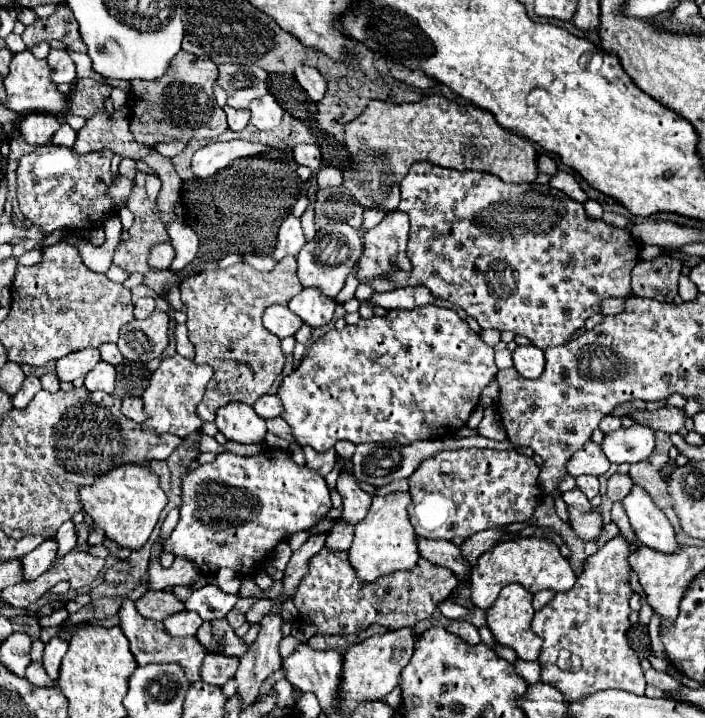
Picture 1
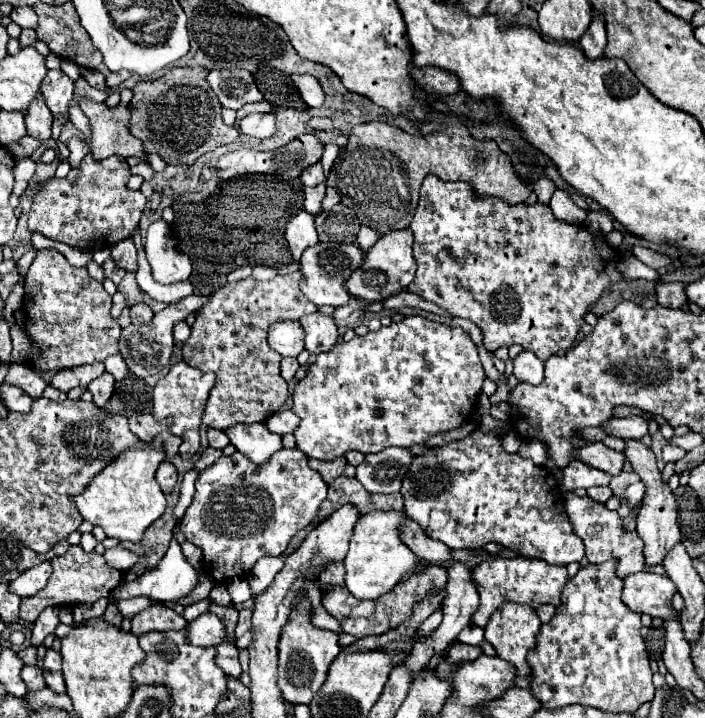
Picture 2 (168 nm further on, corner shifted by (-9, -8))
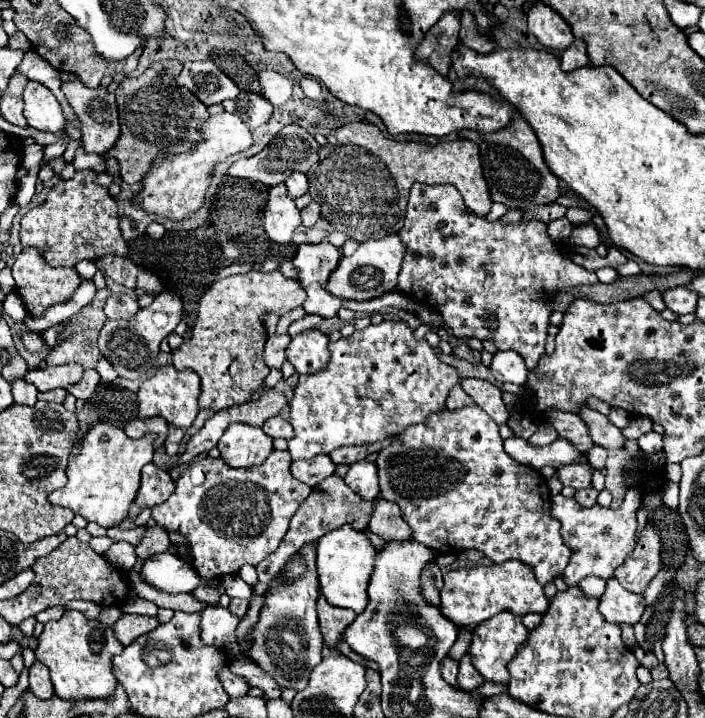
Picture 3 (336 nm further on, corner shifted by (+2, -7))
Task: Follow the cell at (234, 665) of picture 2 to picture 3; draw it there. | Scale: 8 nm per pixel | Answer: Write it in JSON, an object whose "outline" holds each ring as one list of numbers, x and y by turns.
{"outline":[[227,667,221,671,221,683,223,683,223,687,225,687,225,691,227,691,227,695,231,699,245,697,249,693,249,689,251,689,251,685,249,685,247,679,243,679,239,675,233,675]]}

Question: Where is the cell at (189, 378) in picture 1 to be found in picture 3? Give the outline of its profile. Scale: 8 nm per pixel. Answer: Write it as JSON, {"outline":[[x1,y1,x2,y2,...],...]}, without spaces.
{"outline":[[173,365,159,367,157,373,151,379,147,379,137,391,139,419,163,417,169,425,169,435,167,435,167,441,165,441,165,451,167,451,169,457,177,455,179,441,183,439,185,431,193,425,193,421,199,413,199,395,201,395,199,375,195,375,193,371,177,371]]}

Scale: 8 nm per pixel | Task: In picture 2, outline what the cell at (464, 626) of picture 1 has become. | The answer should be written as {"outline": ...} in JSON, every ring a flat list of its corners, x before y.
{"outline":[[454,642,450,648,448,648,448,660,456,660,456,662,462,662,462,660,476,660,478,656,482,654,480,646,470,646,470,644,462,644,462,642]]}

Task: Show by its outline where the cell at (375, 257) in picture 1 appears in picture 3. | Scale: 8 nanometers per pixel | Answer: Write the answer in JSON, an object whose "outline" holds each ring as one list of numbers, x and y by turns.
{"outline":[[389,235,383,239,369,239,361,243,351,257,341,259,337,271,333,271,333,275,329,277,327,289,333,295,339,295,341,299,355,299,355,301,367,301,381,297,389,291,395,291,403,253,405,253,405,245,397,235]]}

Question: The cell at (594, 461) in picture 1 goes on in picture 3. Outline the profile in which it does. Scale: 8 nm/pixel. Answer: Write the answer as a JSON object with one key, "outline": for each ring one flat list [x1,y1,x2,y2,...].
{"outline":[[581,457,581,463,569,463,559,469,559,479,563,485,569,485,573,489,585,489,591,487,591,475,593,469,587,463,587,457]]}

